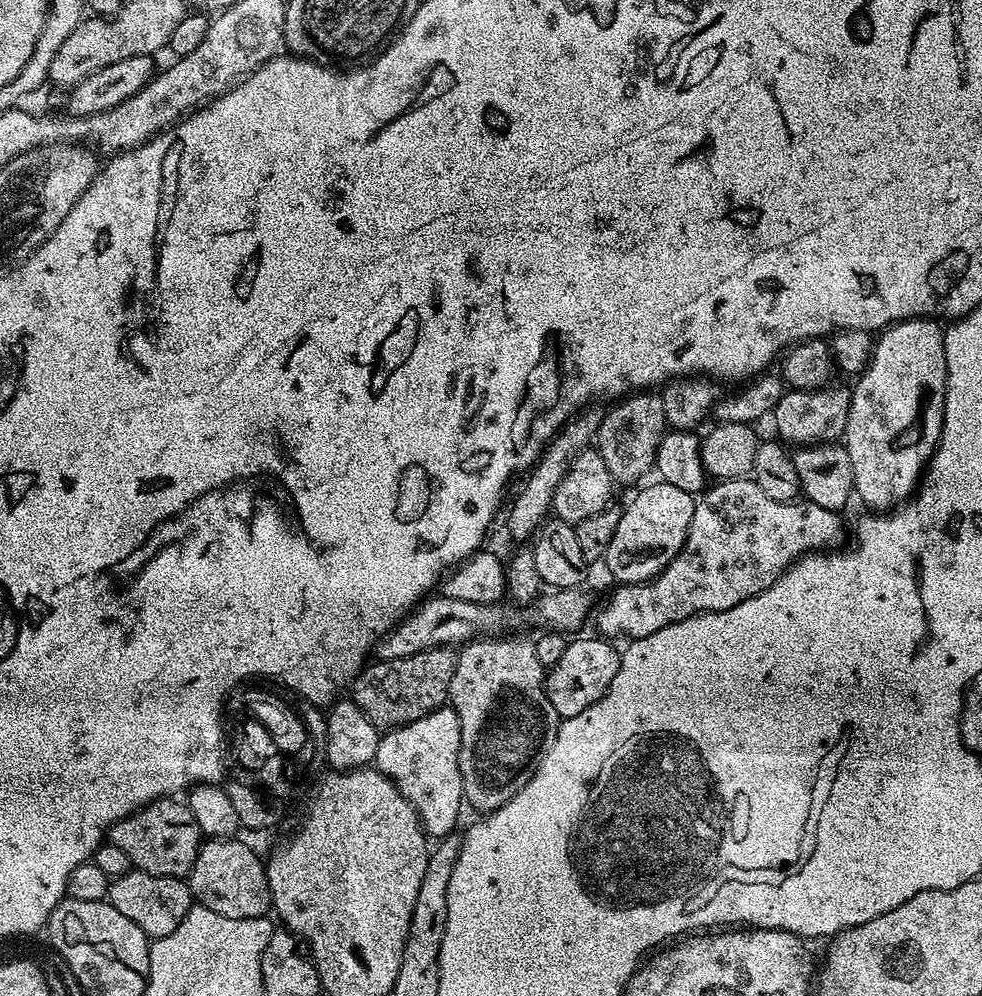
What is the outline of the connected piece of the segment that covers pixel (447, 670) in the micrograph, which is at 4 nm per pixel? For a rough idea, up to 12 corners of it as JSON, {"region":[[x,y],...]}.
{"region":[[457,653],[377,659],[350,698],[381,730],[448,704]]}

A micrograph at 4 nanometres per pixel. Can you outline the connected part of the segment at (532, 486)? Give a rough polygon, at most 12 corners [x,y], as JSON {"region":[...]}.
{"region":[[580,409],[540,453],[508,512],[531,541],[549,519],[558,482],[593,447],[605,409]]}

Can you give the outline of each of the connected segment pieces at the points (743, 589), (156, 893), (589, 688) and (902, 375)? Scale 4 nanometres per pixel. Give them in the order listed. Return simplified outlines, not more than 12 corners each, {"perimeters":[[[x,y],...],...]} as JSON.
{"perimeters":[[[751,478],[696,500],[663,572],[616,586],[601,637],[641,640],[835,549],[841,517]],[[135,870],[109,883],[109,904],[150,938],[194,907],[179,876]],[[604,638],[573,639],[547,669],[557,717],[607,694],[621,653]],[[941,323],[875,339],[842,442],[855,495],[915,493],[944,424]]]}

